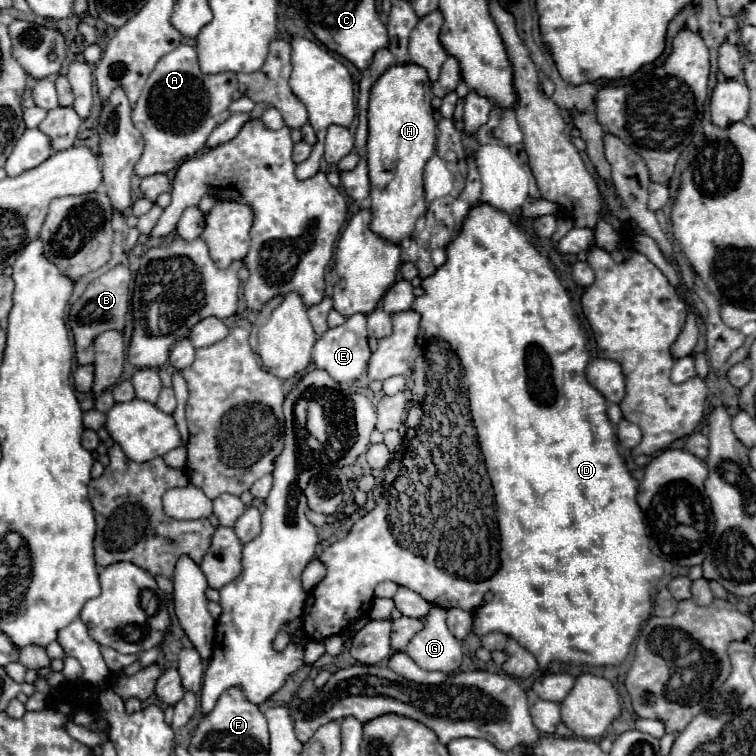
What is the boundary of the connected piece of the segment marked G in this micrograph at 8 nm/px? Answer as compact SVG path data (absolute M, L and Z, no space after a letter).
M432 606L424 628L410 640L406 654L424 670L456 674L462 664L462 646L446 626L446 610Z

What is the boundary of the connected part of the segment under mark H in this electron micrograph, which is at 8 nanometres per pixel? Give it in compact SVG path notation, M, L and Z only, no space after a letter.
M392 64L372 86L368 106L368 174L370 174L370 198L372 198L372 230L386 240L402 242L414 234L414 224L420 214L426 212L422 172L426 162L434 154L436 144L436 120L430 106L430 78L426 68L410 64Z

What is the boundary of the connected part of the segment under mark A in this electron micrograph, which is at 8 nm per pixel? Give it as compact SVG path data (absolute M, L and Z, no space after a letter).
M180 44L174 52L166 54L156 68L152 70L152 74L146 80L146 86L134 106L134 114L132 114L132 122L134 126L142 132L144 136L144 154L138 160L138 164L134 166L134 172L138 176L152 176L152 174L166 174L172 172L180 162L184 162L186 158L194 156L198 150L204 148L206 138L210 136L210 132L222 124L224 120L230 118L228 106L232 102L232 94L236 90L236 74L220 74L220 76L206 76L200 66L198 66L198 58L196 58L196 50L192 46Z

